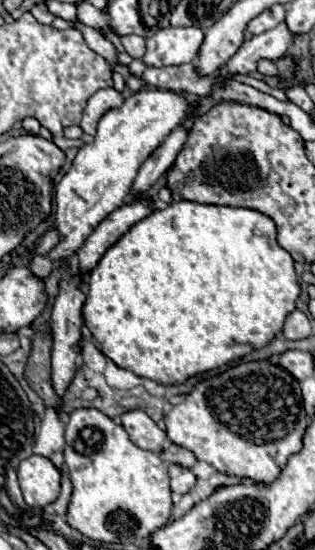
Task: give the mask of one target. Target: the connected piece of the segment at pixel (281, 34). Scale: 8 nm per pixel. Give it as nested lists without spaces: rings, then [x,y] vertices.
[[[283,22],[265,34],[245,40],[227,66],[219,70],[219,78],[227,78],[229,74],[255,74],[259,60],[279,60],[289,50],[293,40],[295,36],[285,30]]]

